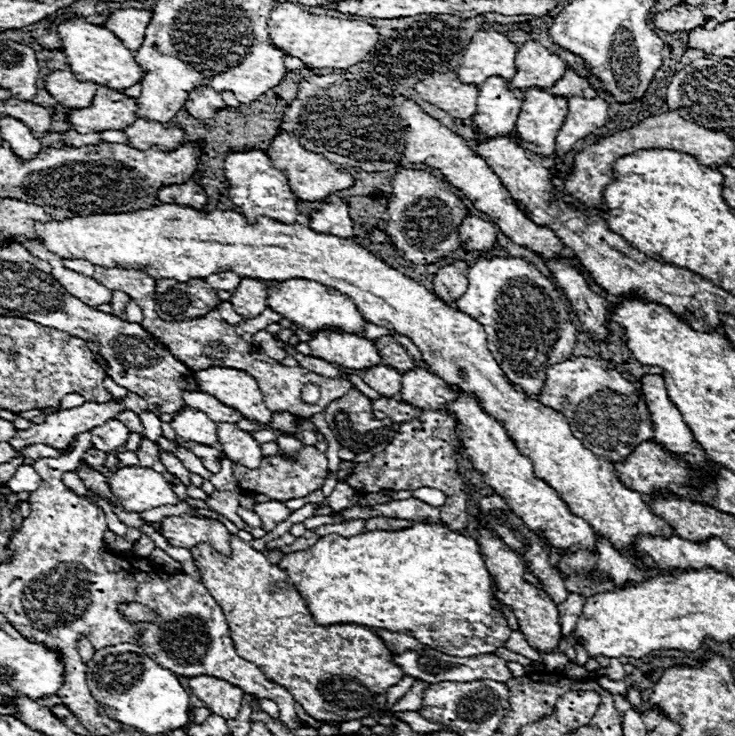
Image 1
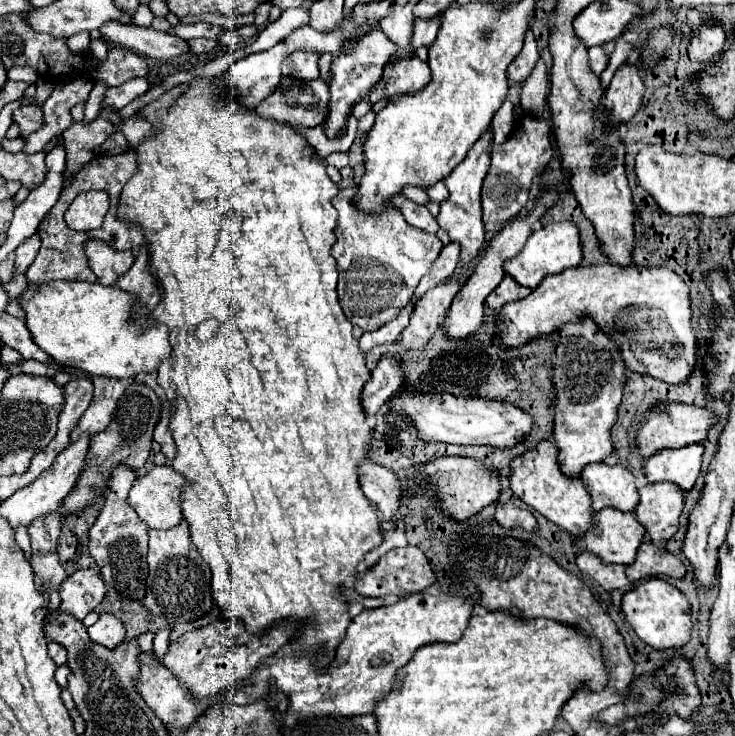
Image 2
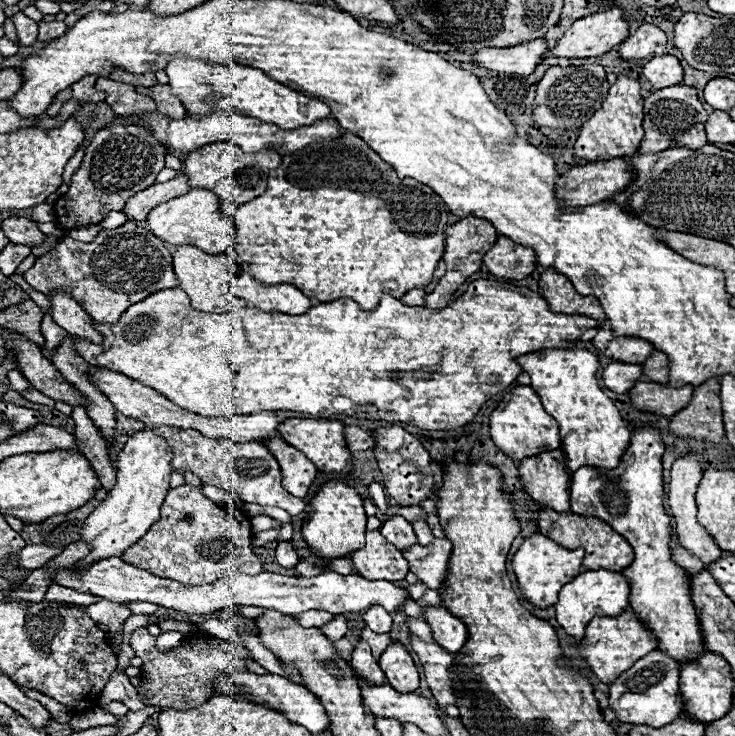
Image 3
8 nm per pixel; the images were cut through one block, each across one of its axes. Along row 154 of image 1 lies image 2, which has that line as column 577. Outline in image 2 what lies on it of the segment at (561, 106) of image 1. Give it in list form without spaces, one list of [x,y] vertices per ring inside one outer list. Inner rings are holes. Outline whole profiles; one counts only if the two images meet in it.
[[[614,508],[604,510],[604,530],[590,530],[584,538],[576,540],[576,550],[590,550],[604,562],[630,564],[636,560],[636,550],[644,538],[644,526],[634,512]]]

